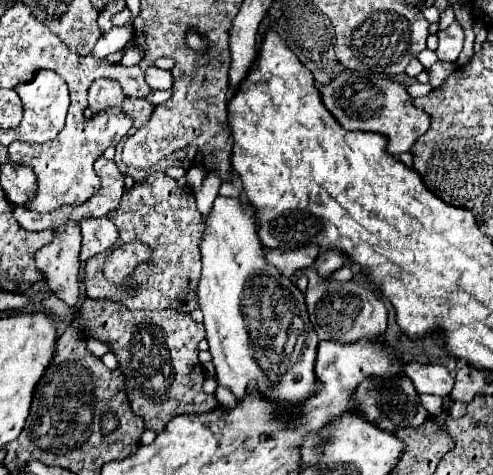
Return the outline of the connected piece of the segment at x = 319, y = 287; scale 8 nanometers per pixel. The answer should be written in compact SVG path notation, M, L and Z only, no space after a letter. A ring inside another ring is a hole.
M312 267L308 269L306 305L308 305L310 321L312 321L318 337L326 339L326 341L338 341L338 343L356 343L356 341L364 341L364 339L372 341L372 339L384 335L384 331L386 331L388 311L386 311L386 305L374 295L374 291L370 291L370 289L366 289L360 283L354 283L354 281L346 281L346 283L332 281L332 283L326 283L326 279L320 279Z

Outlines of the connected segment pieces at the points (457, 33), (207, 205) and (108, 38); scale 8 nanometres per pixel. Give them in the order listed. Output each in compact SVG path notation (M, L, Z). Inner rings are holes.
M452 23L448 29L438 31L438 59L440 61L456 61L464 43L464 31L458 23Z
M210 173L206 175L200 191L196 191L196 201L198 201L198 209L204 217L208 217L212 213L212 203L218 195L218 189L220 189L220 179L216 173Z
M132 19L130 23L126 23L124 27L112 27L108 33L104 33L98 43L92 49L92 55L98 59L104 59L106 55L122 49L126 45L126 41L132 39Z

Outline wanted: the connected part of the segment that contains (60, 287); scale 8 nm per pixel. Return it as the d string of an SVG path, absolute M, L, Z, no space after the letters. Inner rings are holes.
M64 223L64 227L56 227L56 237L48 247L42 247L40 251L36 251L34 261L36 261L36 269L42 273L42 281L46 283L46 287L52 291L52 295L56 295L58 299L62 299L66 305L76 307L76 303L80 301L80 261L78 261L78 253L80 253L80 225L78 223Z

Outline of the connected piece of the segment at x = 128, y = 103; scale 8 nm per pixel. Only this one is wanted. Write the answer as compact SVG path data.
M124 99L122 103L122 111L134 121L134 127L130 129L130 133L138 131L140 127L144 127L152 115L154 105L148 103L146 99Z

